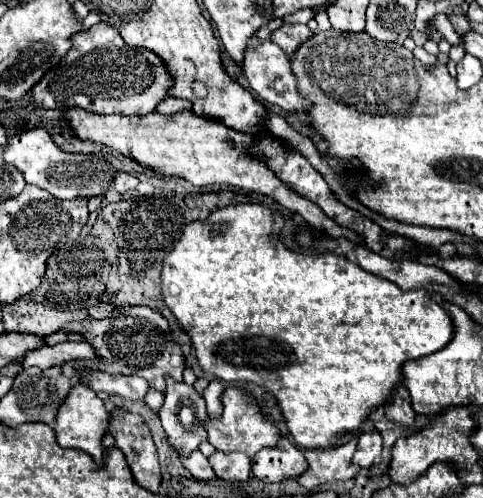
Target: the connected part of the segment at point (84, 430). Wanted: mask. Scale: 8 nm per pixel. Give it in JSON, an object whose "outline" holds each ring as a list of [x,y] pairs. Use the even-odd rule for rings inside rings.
{"outline":[[[75,385],[71,397],[61,407],[61,413],[57,413],[57,423],[55,423],[57,443],[61,443],[63,447],[83,449],[85,453],[93,457],[97,465],[101,465],[103,463],[103,437],[107,433],[109,433],[109,411],[105,403],[87,385]]]}

